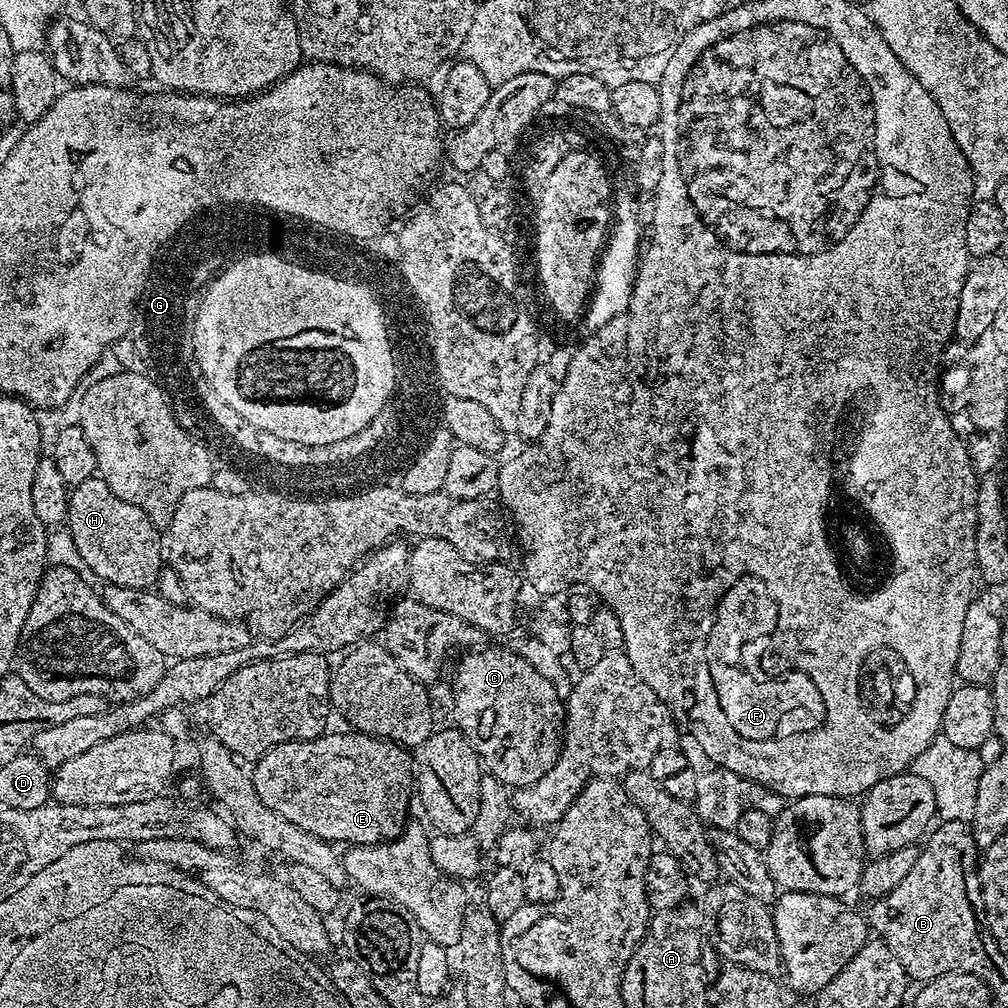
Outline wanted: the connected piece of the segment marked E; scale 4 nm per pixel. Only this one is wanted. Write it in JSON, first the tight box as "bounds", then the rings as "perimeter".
{"bounds":[250,730,414,846],"perimeter":[[[355,730],[332,731],[325,731],[323,736],[313,740],[282,742],[282,746],[274,746],[274,750],[270,750],[262,759],[255,761],[253,768],[256,769],[251,769],[250,775],[254,782],[254,790],[258,790],[258,798],[262,798],[262,802],[266,802],[266,806],[270,806],[270,810],[278,810],[278,814],[282,814],[282,818],[286,818],[303,828],[303,830],[309,831],[310,834],[314,834],[318,838],[327,840],[336,846],[341,846],[340,844],[367,846],[369,844],[383,844],[393,840],[404,831],[410,820],[410,817],[408,817],[408,799],[413,799],[414,796],[414,760],[409,749],[404,748],[401,744],[383,740],[380,736],[368,736],[365,732]]]}

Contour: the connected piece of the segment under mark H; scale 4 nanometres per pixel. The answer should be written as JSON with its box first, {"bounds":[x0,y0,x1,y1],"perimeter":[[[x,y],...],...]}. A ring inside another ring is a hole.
{"bounds":[67,475,166,589],"perimeter":[[[99,475],[91,476],[69,491],[67,528],[81,562],[104,584],[151,589],[165,567],[166,552],[162,547],[161,529],[152,524],[148,515],[138,510],[138,506],[122,502],[122,498],[118,498],[118,494],[114,494],[114,490],[110,490],[110,486],[106,486],[106,482]]]}

